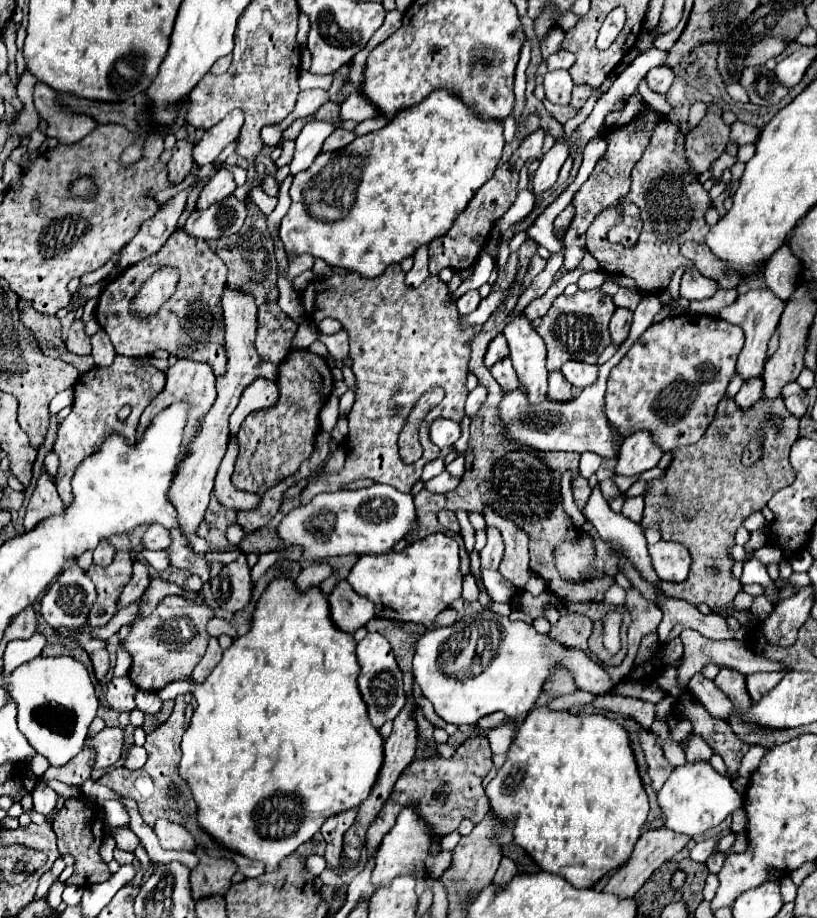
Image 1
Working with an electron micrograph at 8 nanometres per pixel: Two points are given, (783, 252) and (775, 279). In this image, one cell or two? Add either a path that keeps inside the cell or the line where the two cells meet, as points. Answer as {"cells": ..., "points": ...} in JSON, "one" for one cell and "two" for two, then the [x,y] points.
{"cells":"one","points":[[778,266]]}

